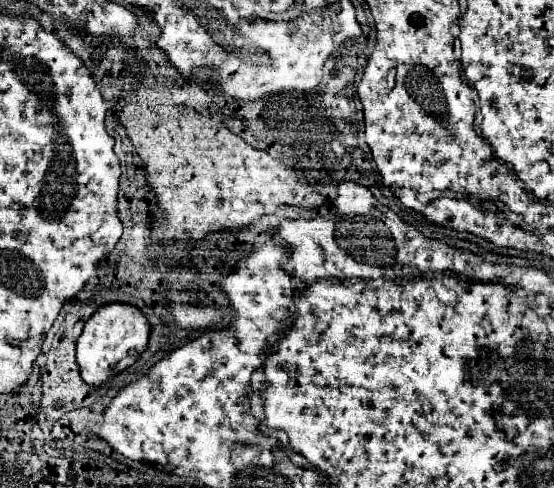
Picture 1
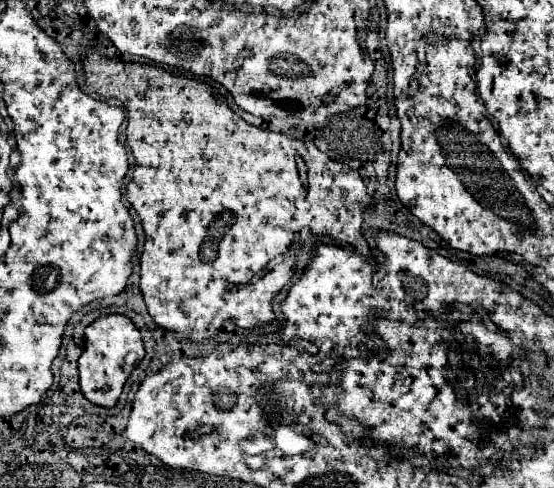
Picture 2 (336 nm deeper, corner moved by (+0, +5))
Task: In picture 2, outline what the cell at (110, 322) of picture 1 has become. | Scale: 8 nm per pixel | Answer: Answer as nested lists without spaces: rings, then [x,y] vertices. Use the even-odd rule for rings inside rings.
[[[125,315],[99,317],[85,329],[85,347],[79,357],[79,385],[91,403],[101,407],[113,407],[117,403],[123,385],[133,371],[133,365],[125,363],[125,357],[131,351],[135,351],[139,357],[145,355],[141,333]]]

